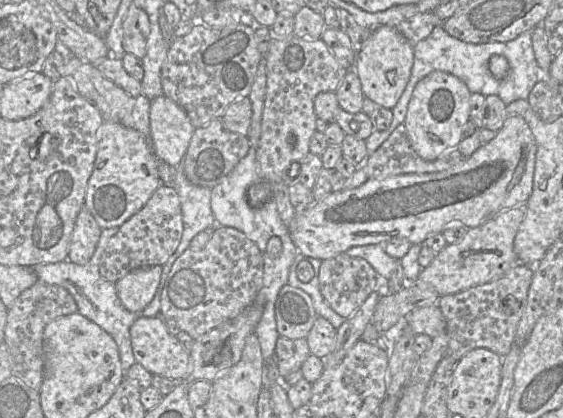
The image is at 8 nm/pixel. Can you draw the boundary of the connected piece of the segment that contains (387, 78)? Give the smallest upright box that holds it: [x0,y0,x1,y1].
[353,26,414,109]

